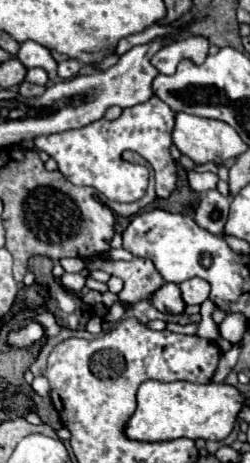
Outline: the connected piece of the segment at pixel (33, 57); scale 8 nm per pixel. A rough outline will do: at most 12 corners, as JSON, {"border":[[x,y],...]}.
{"border":[[23,42],[17,58],[25,68],[41,66],[51,80],[55,60],[45,46]]}

